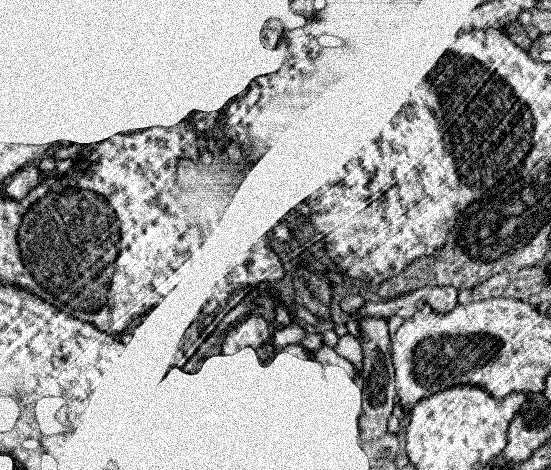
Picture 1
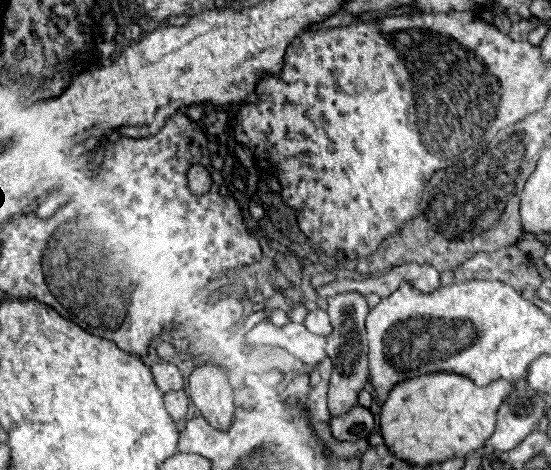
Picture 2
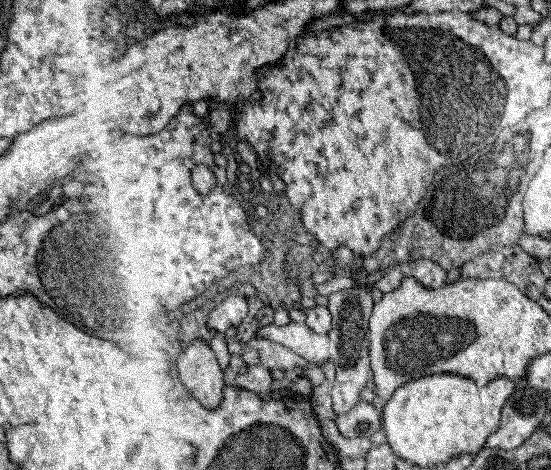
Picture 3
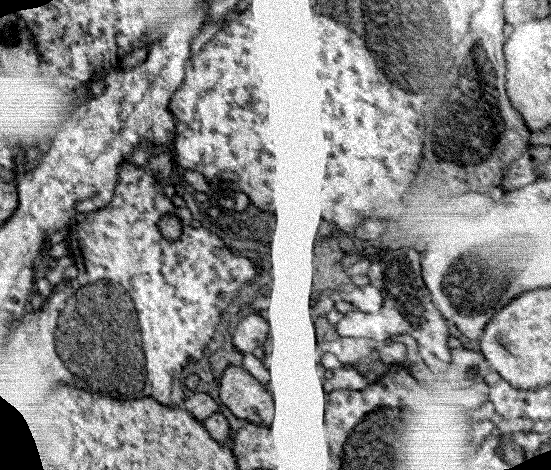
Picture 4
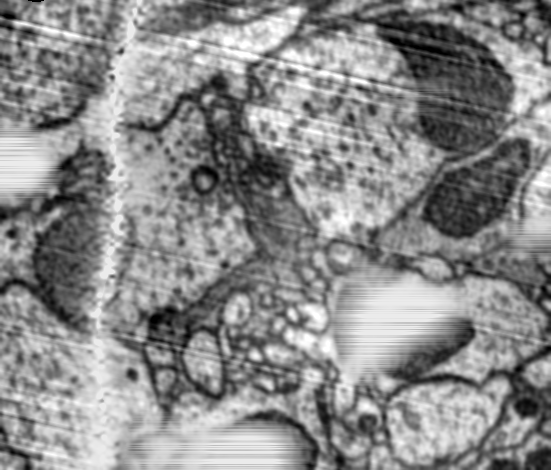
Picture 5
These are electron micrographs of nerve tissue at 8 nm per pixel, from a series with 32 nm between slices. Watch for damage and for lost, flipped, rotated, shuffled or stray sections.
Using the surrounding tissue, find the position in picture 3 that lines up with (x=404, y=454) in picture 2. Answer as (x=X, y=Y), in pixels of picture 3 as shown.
(x=408, y=453)

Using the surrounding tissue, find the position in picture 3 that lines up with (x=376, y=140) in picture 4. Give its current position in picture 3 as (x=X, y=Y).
(x=379, y=174)

